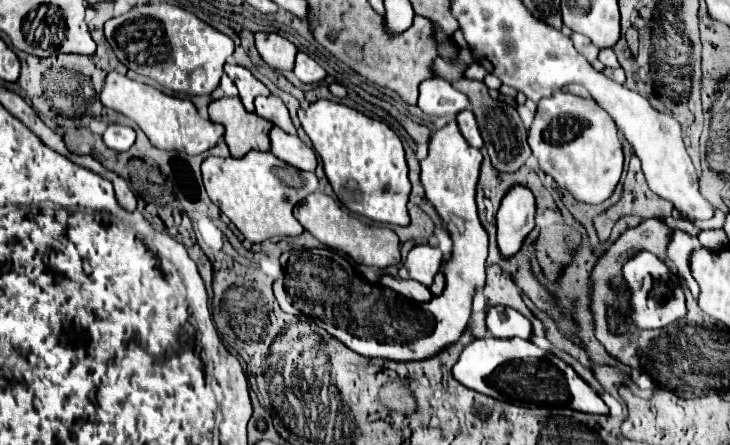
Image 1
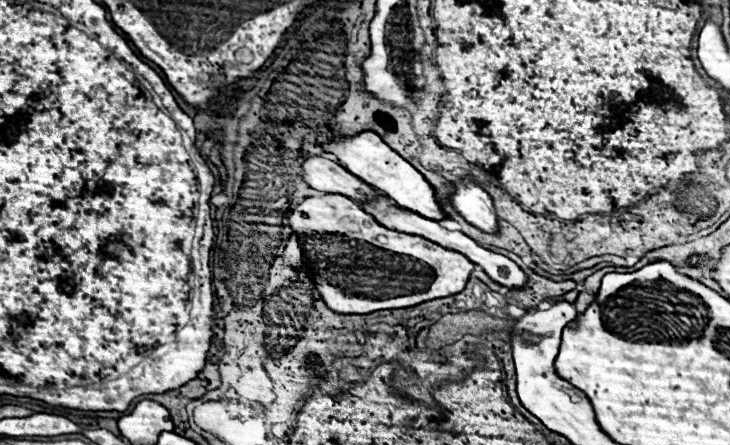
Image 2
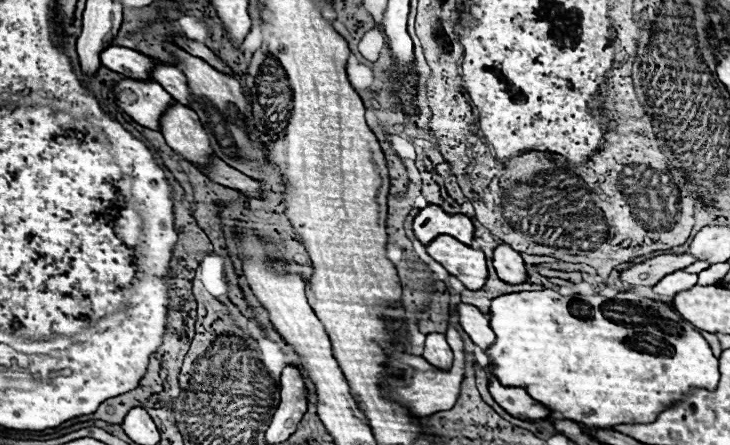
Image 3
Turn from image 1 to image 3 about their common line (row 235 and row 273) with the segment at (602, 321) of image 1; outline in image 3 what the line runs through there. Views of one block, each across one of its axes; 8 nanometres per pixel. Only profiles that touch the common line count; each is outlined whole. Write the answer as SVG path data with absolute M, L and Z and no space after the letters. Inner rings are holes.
M662 254L652 260L646 260L644 264L636 264L620 274L620 278L632 286L654 286L658 284L666 274L672 274L676 270L682 270L694 262L694 256L690 254Z

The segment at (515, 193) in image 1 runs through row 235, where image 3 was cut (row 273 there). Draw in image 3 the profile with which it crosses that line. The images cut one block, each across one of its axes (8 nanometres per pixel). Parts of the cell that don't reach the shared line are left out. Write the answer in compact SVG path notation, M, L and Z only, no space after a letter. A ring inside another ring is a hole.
M500 244L494 250L494 268L498 272L498 278L506 284L524 284L528 282L528 272L524 268L524 260L516 250L512 250L506 244Z

